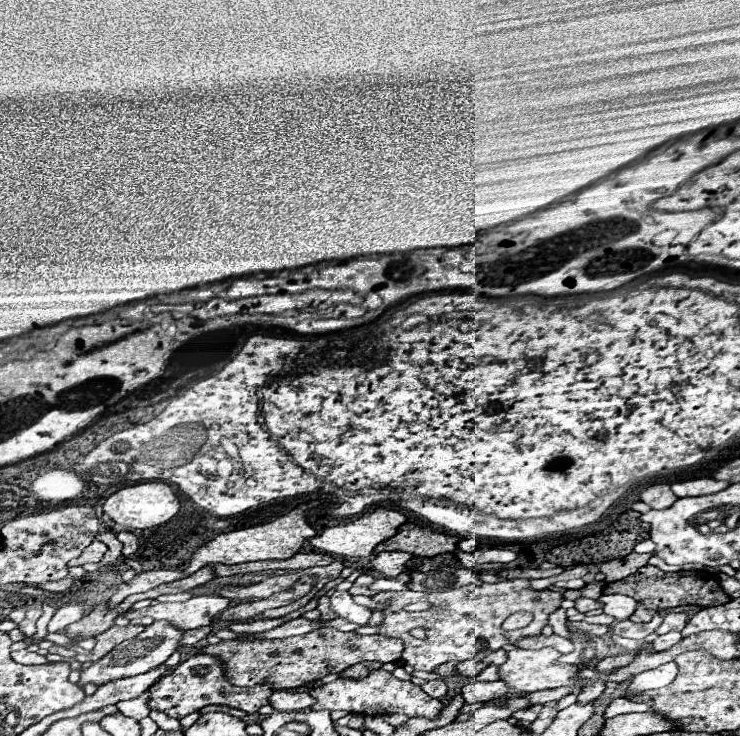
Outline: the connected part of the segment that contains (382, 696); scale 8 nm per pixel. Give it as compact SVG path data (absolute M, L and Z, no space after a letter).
M377 669L371 671L363 679L337 679L333 683L315 687L309 691L311 697L317 699L317 703L311 707L315 711L327 709L327 711L347 711L347 713L357 713L357 715L389 715L389 713L403 713L407 717L429 717L435 719L439 711L443 709L443 703L439 699L429 697L419 685L411 681L399 681L391 673Z

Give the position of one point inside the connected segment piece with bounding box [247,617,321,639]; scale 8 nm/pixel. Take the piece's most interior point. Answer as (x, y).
(299, 626)

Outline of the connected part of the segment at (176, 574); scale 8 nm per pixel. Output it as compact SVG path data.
M141 571L129 583L121 583L117 587L117 593L107 601L107 605L117 607L127 595L143 593L143 591L155 589L161 583L169 583L169 581L175 581L175 579L181 579L181 577L183 577L181 571Z

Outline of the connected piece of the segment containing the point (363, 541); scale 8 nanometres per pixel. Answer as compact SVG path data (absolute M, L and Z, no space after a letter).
M377 507L373 513L367 513L363 517L357 517L349 523L343 525L335 525L325 529L321 535L311 539L311 545L323 553L331 553L331 555L343 555L343 557L367 557L373 553L375 545L379 545L381 541L393 537L397 533L397 529L405 523L405 515L401 511L395 509L385 509L385 507Z

